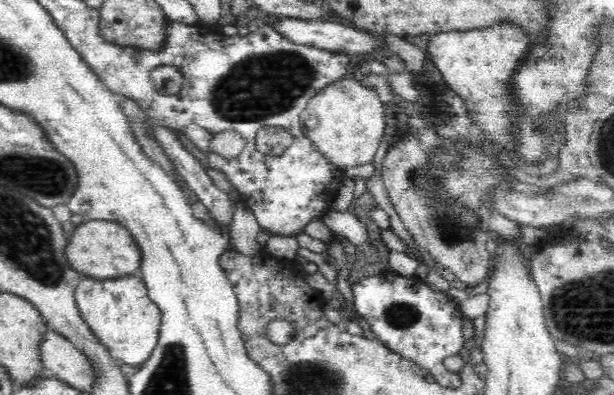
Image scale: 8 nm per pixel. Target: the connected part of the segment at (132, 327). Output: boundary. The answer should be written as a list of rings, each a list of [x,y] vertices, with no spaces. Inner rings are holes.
[[[137,275],[104,281],[82,278],[75,289],[74,301],[87,329],[113,360],[139,365],[152,354],[158,341],[161,316]]]

